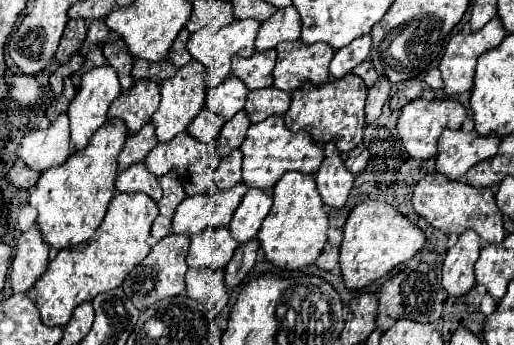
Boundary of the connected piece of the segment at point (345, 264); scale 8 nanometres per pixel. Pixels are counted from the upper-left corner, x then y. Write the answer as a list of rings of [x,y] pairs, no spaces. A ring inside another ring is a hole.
[[[363,201],[351,209],[343,225],[343,243],[339,247],[339,269],[343,285],[351,291],[365,289],[377,279],[385,277],[399,263],[409,261],[417,251],[421,251],[425,237],[419,227],[415,227],[407,217],[403,217],[389,203]]]

